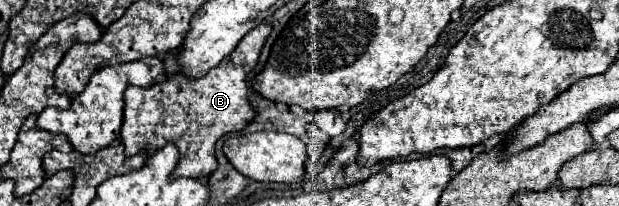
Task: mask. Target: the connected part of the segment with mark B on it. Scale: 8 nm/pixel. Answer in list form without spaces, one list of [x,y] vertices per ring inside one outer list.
[[[269,24],[253,28],[237,44],[229,56],[229,62],[221,60],[199,80],[189,80],[177,72],[163,84],[153,84],[149,88],[129,86],[125,90],[123,128],[119,132],[119,140],[125,146],[125,156],[131,158],[139,150],[153,154],[165,144],[175,144],[179,150],[179,162],[173,170],[173,178],[203,178],[213,174],[217,168],[215,142],[229,132],[241,132],[253,120],[255,110],[247,102],[247,76],[257,66],[269,32]]]

